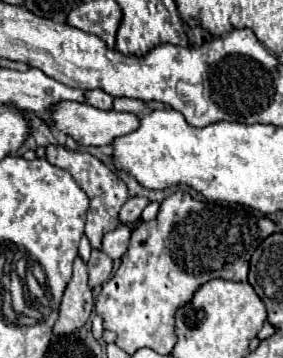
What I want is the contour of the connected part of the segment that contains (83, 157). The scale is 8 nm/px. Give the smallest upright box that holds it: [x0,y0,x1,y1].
[46,146,128,248]

